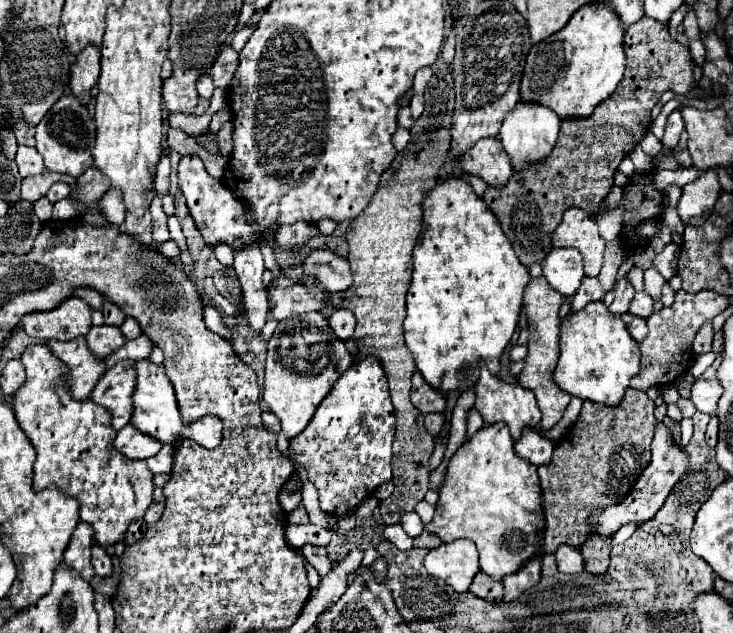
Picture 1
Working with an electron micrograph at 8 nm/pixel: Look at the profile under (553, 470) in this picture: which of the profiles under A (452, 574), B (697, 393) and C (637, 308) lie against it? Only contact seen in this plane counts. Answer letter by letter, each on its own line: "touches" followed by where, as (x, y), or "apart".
A: apart
B: apart
C: apart

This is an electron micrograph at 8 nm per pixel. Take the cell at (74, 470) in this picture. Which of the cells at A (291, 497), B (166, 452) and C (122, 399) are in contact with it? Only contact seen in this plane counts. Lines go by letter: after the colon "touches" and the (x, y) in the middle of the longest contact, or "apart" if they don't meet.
A: apart
B: touches (148, 467)
C: touches (107, 412)

